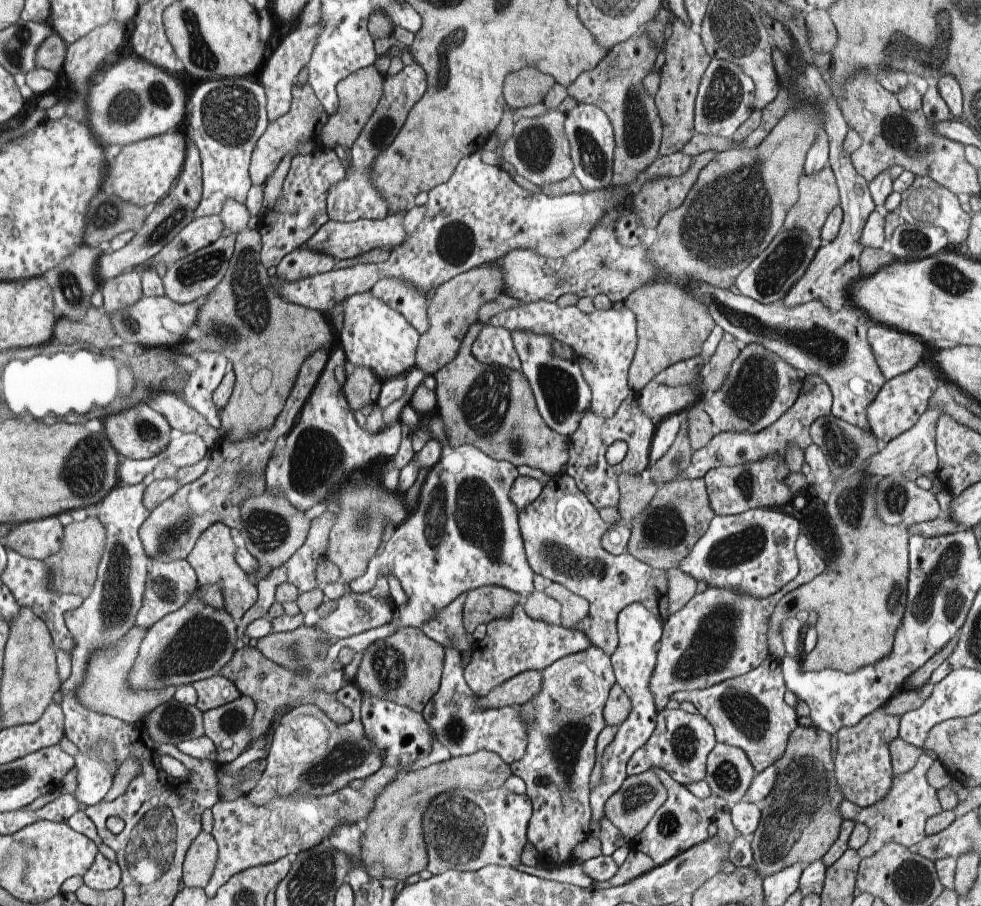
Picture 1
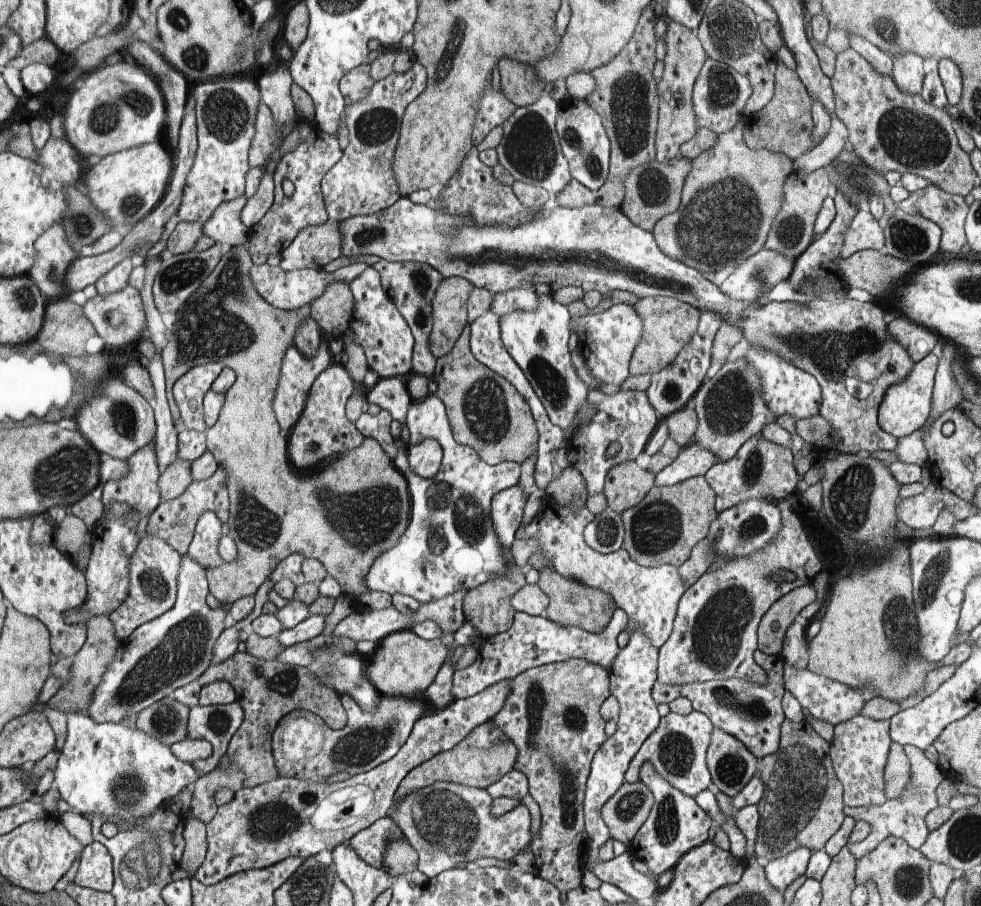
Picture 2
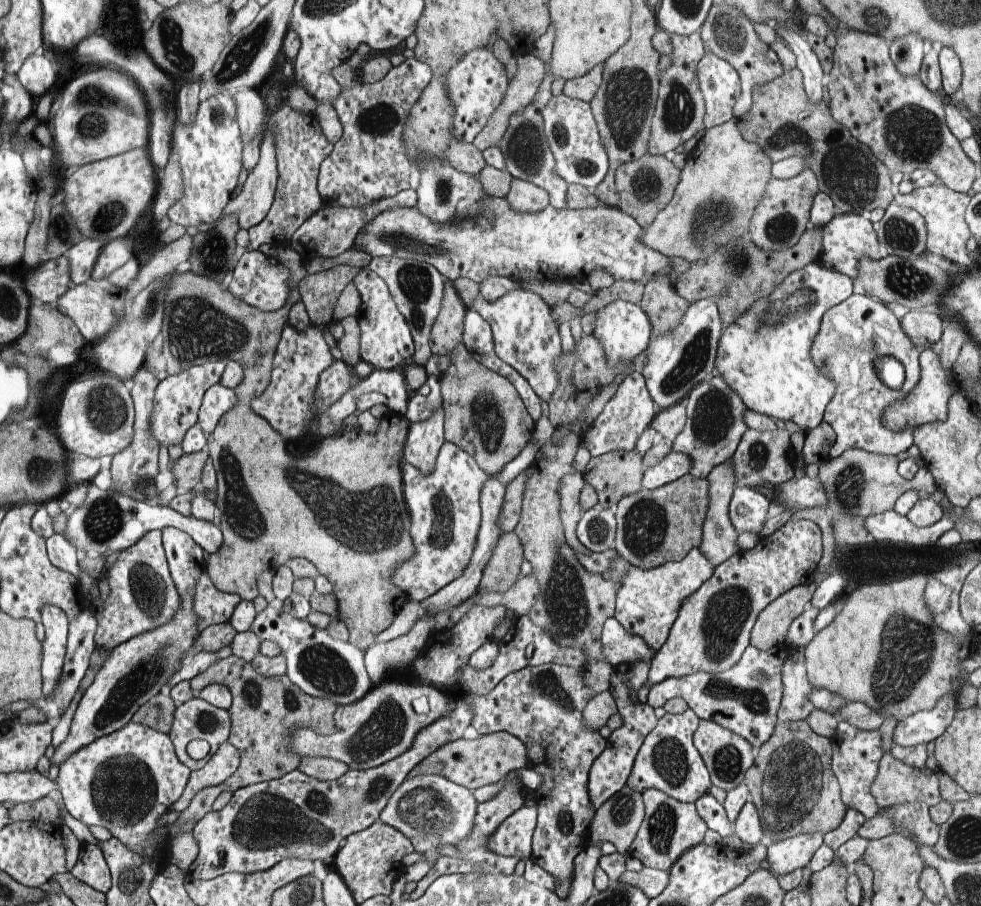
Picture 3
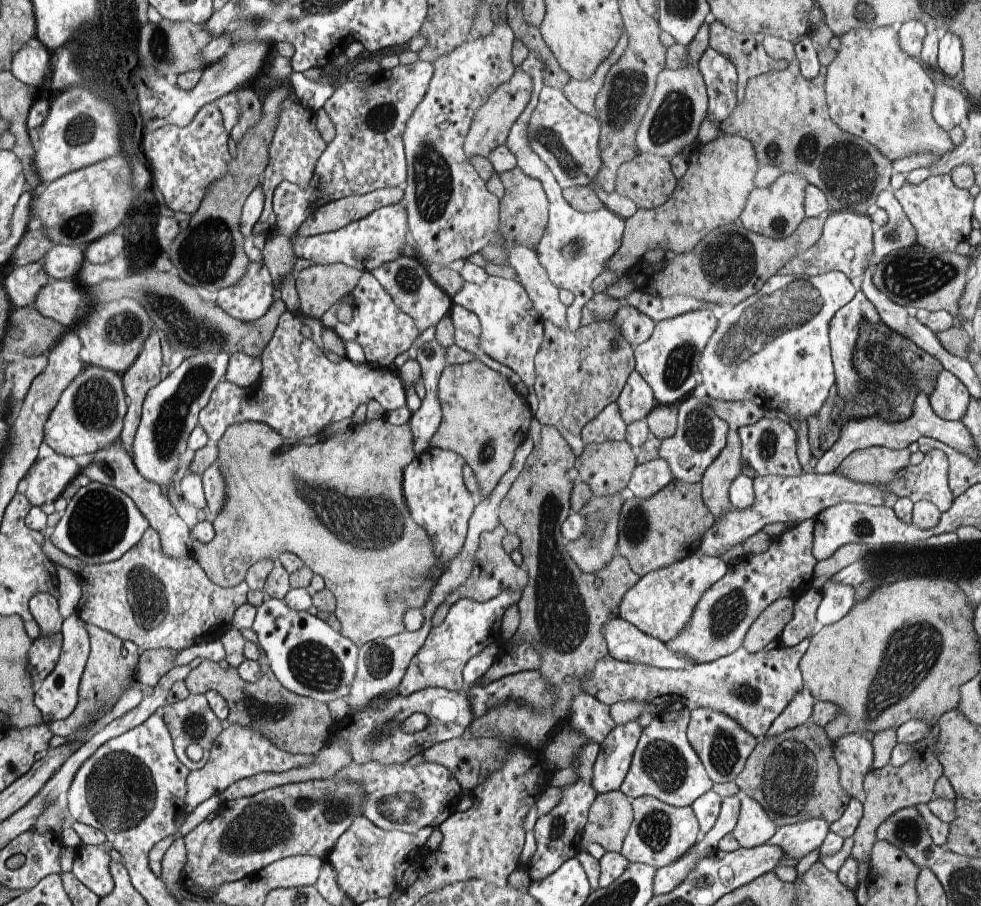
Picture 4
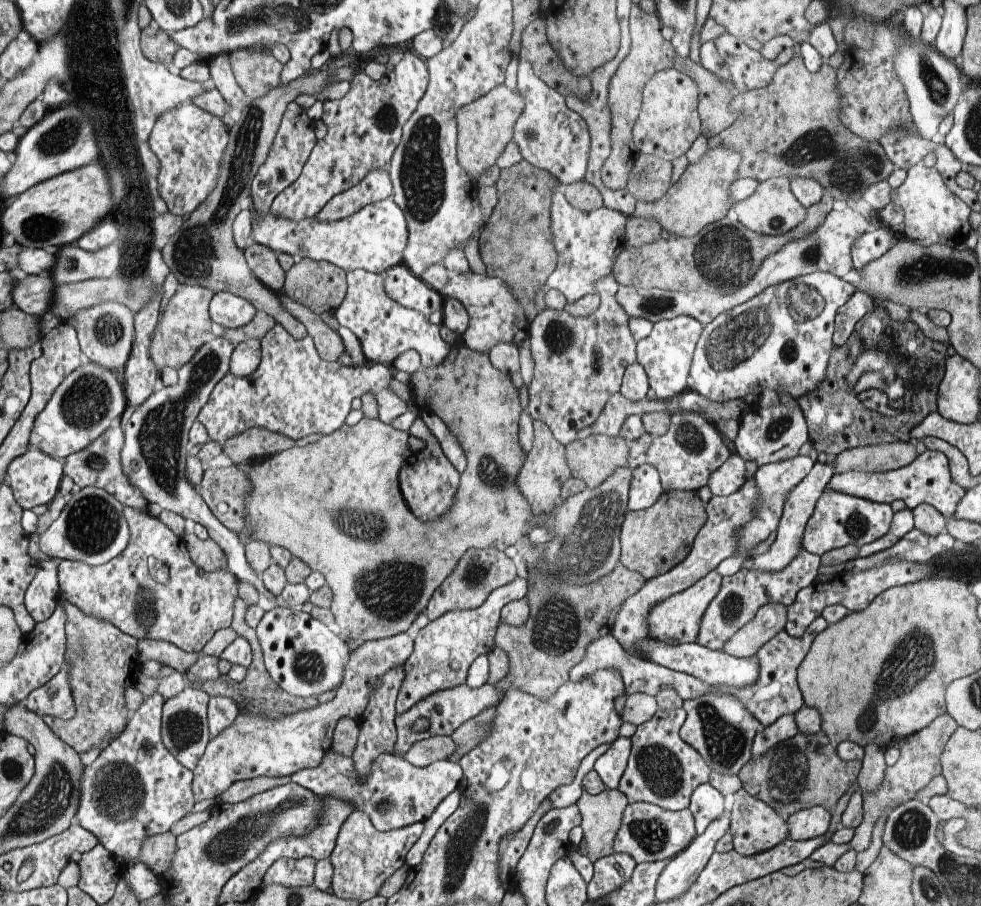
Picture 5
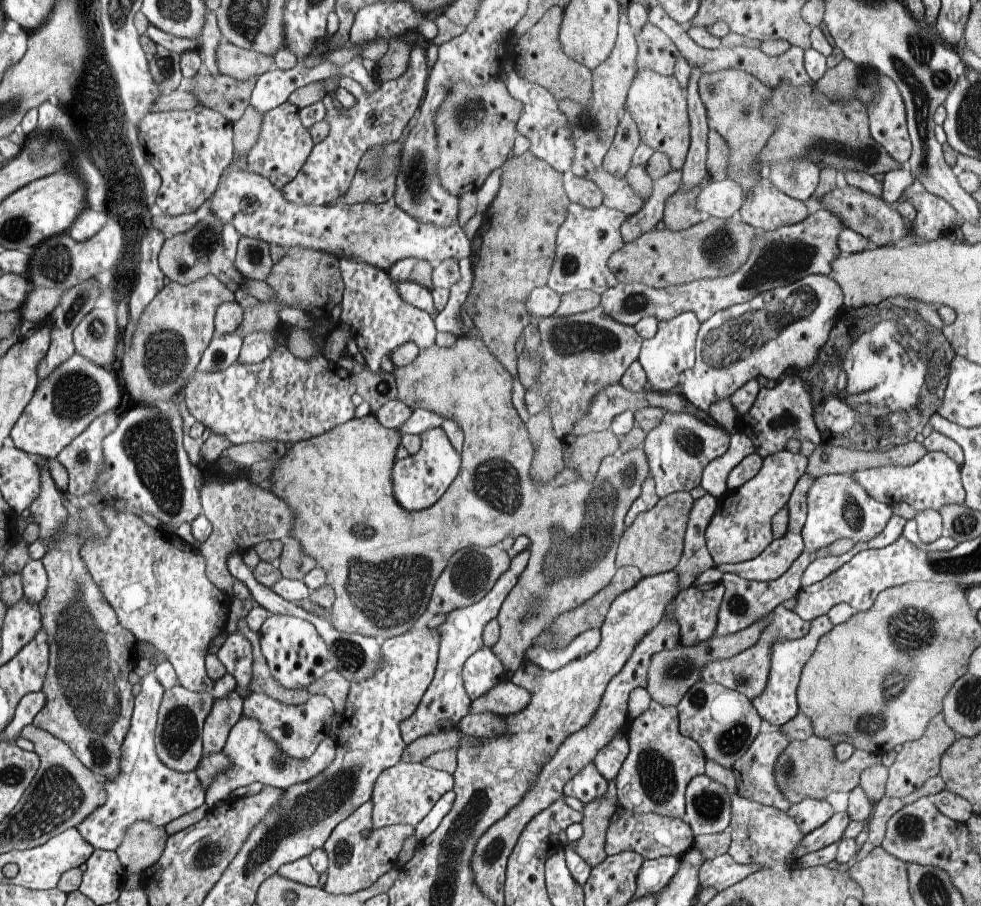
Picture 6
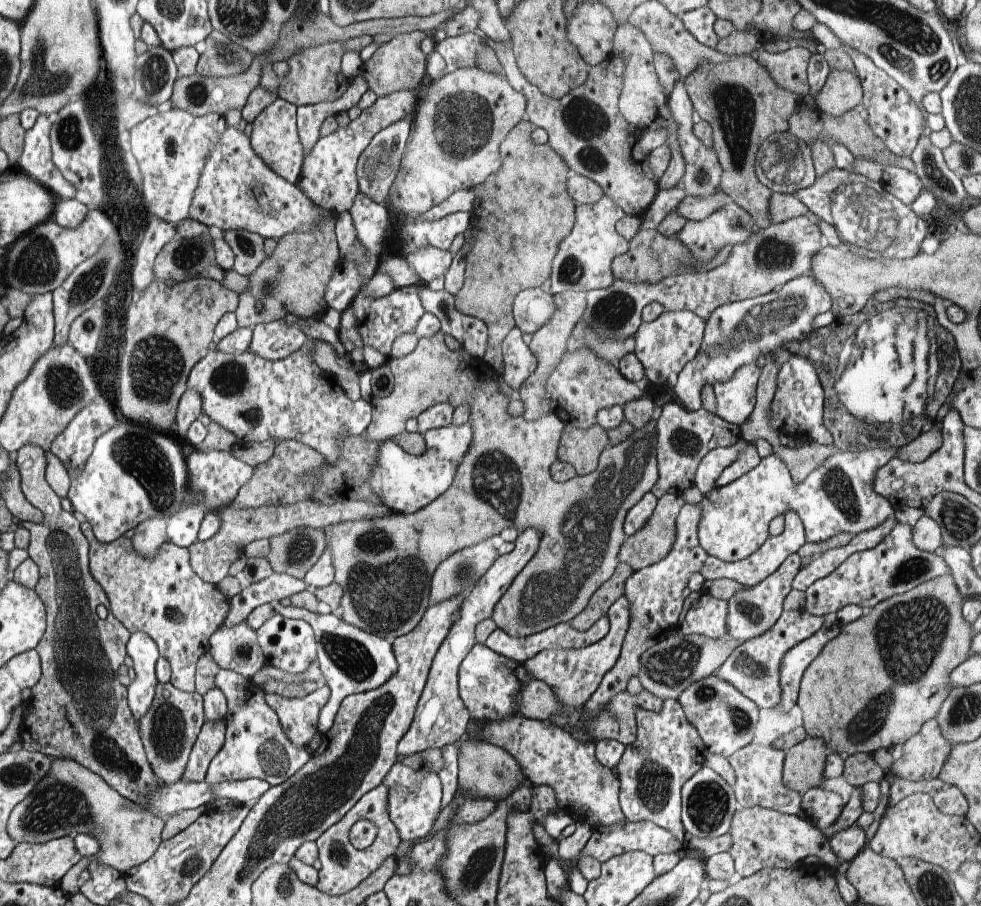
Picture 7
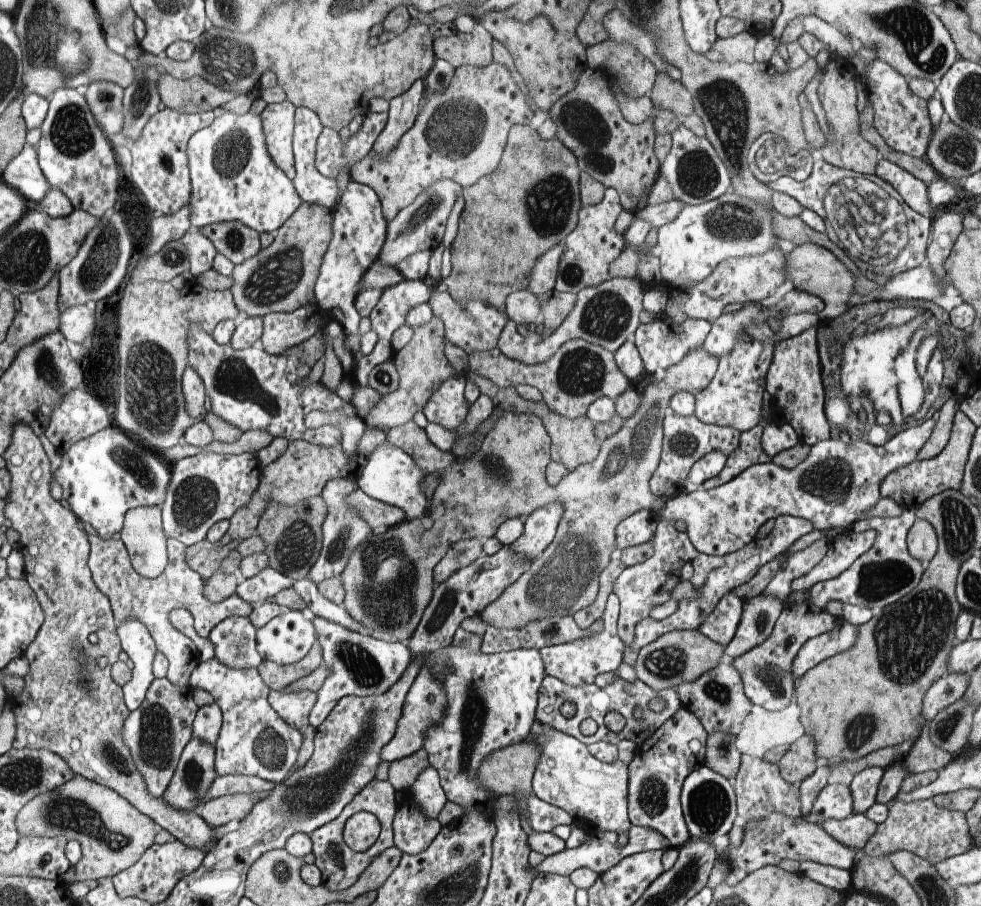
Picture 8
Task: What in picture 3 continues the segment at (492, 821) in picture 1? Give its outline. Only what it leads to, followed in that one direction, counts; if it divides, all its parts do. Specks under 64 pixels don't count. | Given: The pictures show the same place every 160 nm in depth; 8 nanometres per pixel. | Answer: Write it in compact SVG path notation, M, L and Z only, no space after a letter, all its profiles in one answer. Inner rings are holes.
M420 774L414 778L407 777L398 790L390 796L388 804L378 816L378 822L385 822L396 830L402 831L406 838L413 841L414 851L424 858L405 869L405 882L418 882L424 878L436 858L440 856L438 846L458 844L458 840L468 838L474 828L474 816L479 802L474 793L464 786L452 782L440 774ZM524 805L516 813L511 814L496 833L490 836L488 850L502 856L516 856L522 860L530 859L530 844L536 826L537 805Z

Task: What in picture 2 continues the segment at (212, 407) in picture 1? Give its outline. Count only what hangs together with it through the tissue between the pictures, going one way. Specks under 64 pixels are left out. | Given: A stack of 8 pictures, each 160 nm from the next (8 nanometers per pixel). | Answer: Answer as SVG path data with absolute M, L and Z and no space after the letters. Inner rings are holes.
M221 361L198 365L174 383L174 400L188 430L197 430L202 433L208 429L205 423L203 398L223 368L224 364Z

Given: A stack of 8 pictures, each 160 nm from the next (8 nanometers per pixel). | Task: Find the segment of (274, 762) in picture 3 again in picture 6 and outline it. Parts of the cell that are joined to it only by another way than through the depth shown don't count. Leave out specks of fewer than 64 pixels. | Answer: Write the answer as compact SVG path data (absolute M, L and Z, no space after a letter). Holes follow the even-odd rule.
M246 619L237 620L237 630L240 631L252 645L252 676L248 689L250 692L265 694L278 702L287 705L299 705L305 703L311 694L307 689L284 688L272 675L268 668L260 648L259 634L254 632L246 622Z

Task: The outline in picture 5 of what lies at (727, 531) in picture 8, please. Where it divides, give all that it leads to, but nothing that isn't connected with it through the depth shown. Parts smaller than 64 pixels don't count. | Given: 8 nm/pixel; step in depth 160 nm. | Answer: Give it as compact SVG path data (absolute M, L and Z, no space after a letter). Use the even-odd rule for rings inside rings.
M798 455L793 459L770 463L758 468L753 476L759 488L757 504L755 505L755 517L741 531L739 535L739 548L734 555L750 557L750 551L754 546L766 540L772 532L776 532L781 522L781 514L785 508L785 500L788 498L788 494L799 482L802 482L803 478L806 478L808 472L812 470L814 463L810 457ZM827 488L815 504L813 515L803 534L802 548L822 556L846 544L855 544L858 547L870 544L889 531L894 514L888 503L875 503Z

